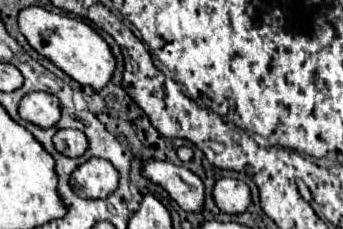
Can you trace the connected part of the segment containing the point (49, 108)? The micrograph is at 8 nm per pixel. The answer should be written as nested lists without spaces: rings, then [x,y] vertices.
[[[31,92],[19,102],[19,116],[41,128],[51,128],[61,118],[61,104],[55,94]]]

